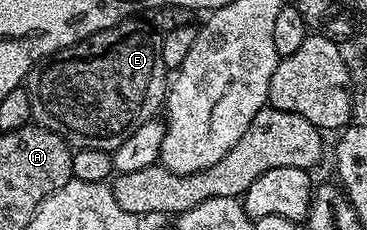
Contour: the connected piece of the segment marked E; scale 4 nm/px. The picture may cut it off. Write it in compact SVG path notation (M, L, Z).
M139 18L122 20L109 30L101 30L73 46L63 48L54 56L42 61L41 67L31 69L25 87L31 103L31 119L41 128L62 136L76 149L92 148L112 153L137 126L156 119L155 112L164 107L169 91L169 70L161 58L161 36Z

